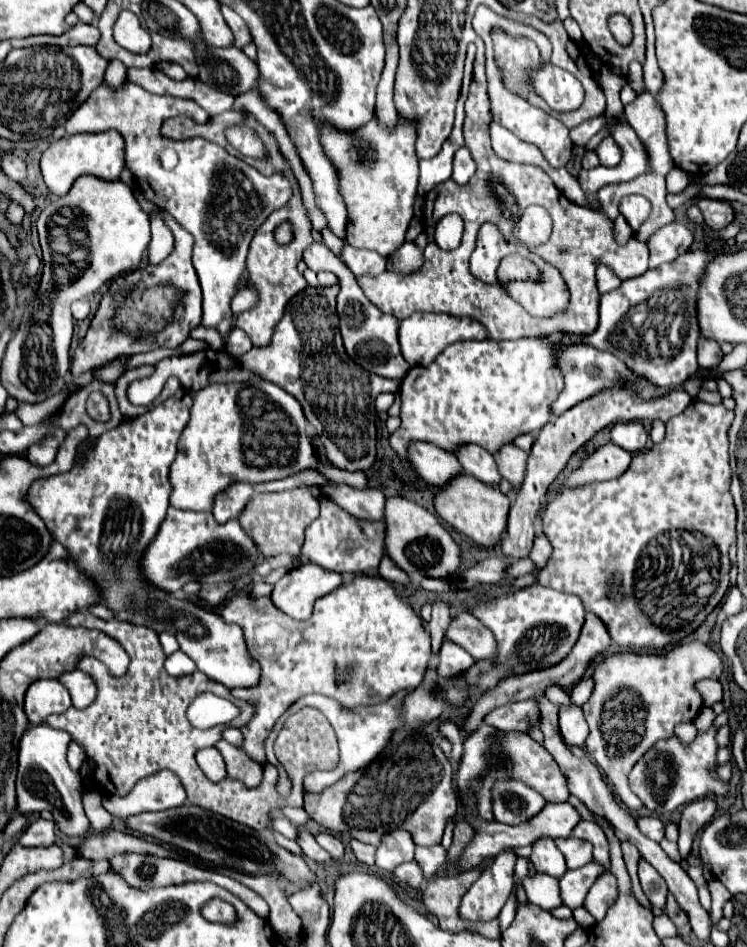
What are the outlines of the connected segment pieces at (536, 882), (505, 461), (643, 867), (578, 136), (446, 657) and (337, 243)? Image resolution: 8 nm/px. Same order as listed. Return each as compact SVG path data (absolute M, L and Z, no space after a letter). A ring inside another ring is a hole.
M535 875L535 877L525 877L523 887L527 891L527 899L531 903L537 903L545 911L553 911L561 907L561 893L557 887L557 881L549 875Z
M507 443L493 457L495 457L495 463L497 463L499 471L501 471L501 477L507 479L513 485L513 493L519 491L519 487L523 483L523 475L525 475L527 453L521 451L519 447L515 447L513 443Z
M645 859L639 861L639 881L649 903L655 907L663 907L667 899L667 885L661 879L661 875Z
M599 115L597 119L589 119L577 125L575 129L571 129L571 139L575 145L587 145L589 139L597 135L597 131L601 131L601 127L605 127L605 115Z
M445 639L445 643L439 649L439 655L437 655L437 675L441 675L441 677L459 675L459 673L467 671L473 665L473 661L475 659L463 647Z
M321 229L321 237L323 237L323 243L333 251L333 253L337 253L337 255L341 255L341 245L343 245L343 241L339 239L339 237L335 237L331 231L327 231L327 229Z

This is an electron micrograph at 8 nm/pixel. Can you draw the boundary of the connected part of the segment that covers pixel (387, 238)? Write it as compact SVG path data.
M399 117L395 127L387 127L379 119L371 119L367 127L353 131L337 131L337 127L321 125L321 147L329 161L341 171L341 197L349 211L347 243L357 249L371 249L391 255L405 241L405 231L413 217L417 193L417 119Z

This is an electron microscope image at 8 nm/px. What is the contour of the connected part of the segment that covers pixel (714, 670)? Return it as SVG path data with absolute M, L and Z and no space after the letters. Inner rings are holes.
M680 642L667 655L611 655L595 665L595 689L589 701L583 705L583 713L589 725L589 737L585 743L587 753L601 767L613 793L619 801L637 811L643 807L641 799L633 795L627 783L627 775L633 765L645 755L659 739L673 737L673 729L679 723L693 721L703 701L699 693L693 693L697 679L719 679L723 663L719 655L705 643Z

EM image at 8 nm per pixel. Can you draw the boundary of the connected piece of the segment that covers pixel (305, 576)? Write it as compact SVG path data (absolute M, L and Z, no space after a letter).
M305 563L275 583L271 601L293 619L309 619L313 603L341 585L343 575Z

